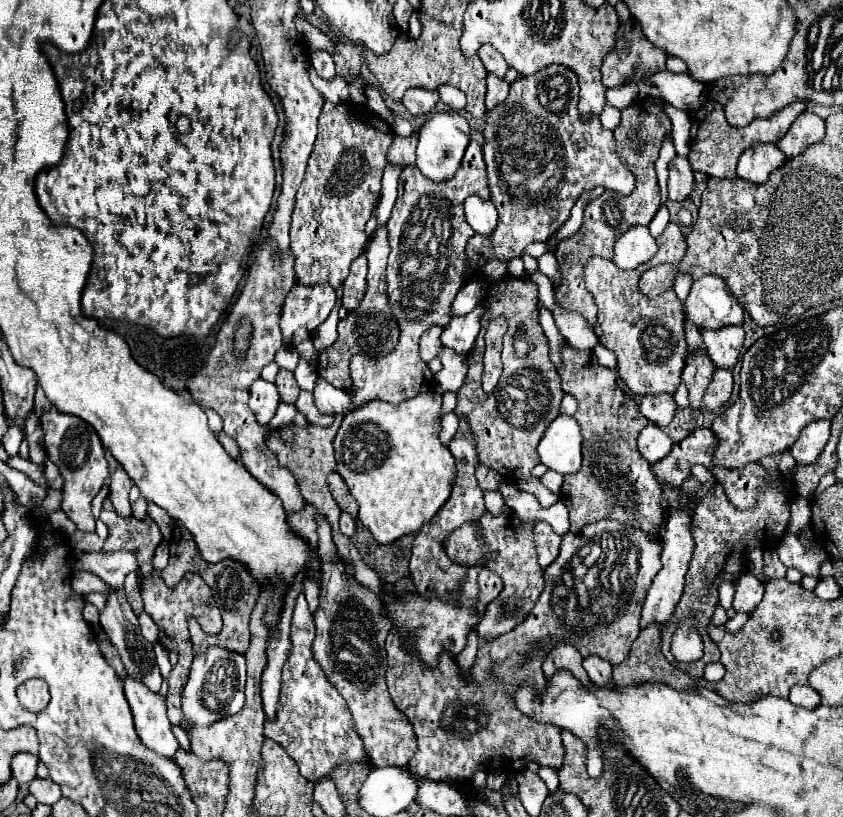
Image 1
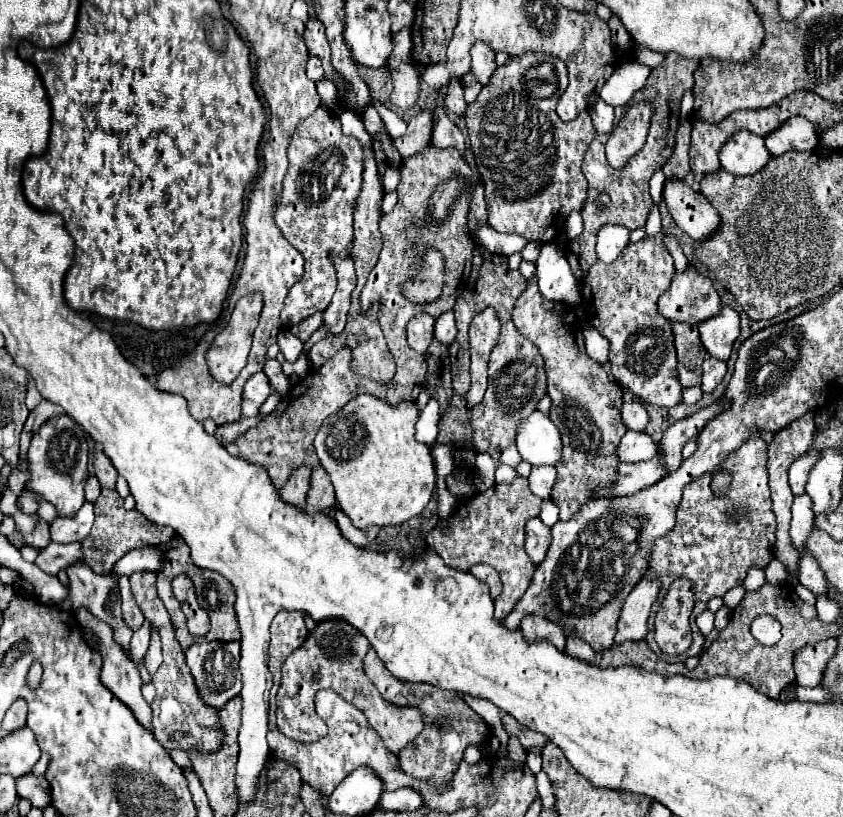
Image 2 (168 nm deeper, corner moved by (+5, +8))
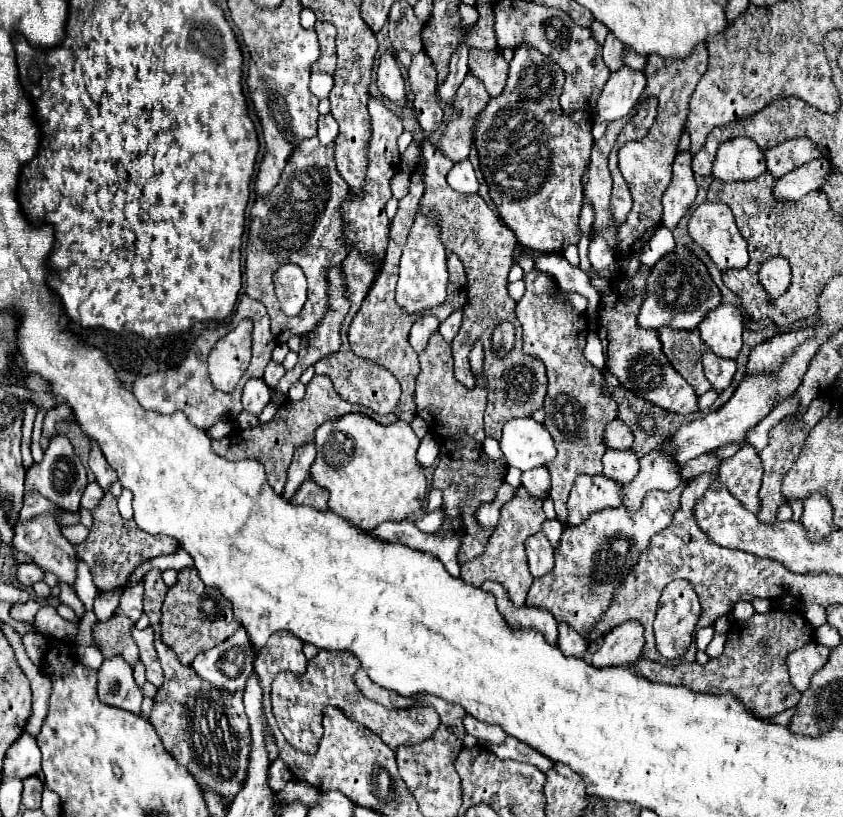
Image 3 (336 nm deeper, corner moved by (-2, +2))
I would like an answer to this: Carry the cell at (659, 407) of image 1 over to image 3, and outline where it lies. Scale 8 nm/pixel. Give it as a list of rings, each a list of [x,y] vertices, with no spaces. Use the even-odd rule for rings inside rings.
[[[615,419],[607,425],[607,431],[603,433],[603,443],[607,443],[607,449],[615,449],[615,451],[623,451],[623,449],[629,449],[631,443],[633,443],[633,433],[631,429]]]

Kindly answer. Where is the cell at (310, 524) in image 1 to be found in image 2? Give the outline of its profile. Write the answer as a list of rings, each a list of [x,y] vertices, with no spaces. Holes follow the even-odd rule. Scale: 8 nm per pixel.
[[[296,469],[292,473],[292,477],[288,479],[288,483],[282,487],[280,491],[280,497],[298,507],[298,509],[306,509],[306,495],[308,495],[308,481],[310,481],[310,469]]]

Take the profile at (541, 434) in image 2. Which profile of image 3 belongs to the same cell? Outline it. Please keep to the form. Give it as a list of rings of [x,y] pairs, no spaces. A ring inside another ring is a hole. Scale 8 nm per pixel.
[[[531,417],[511,419],[503,425],[499,449],[509,467],[529,471],[543,467],[555,457],[555,445],[547,429]]]

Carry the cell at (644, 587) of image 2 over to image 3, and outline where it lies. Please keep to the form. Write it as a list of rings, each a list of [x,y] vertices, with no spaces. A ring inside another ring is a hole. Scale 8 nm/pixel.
[[[627,621],[615,627],[603,641],[597,645],[591,655],[593,667],[633,667],[643,649],[643,627],[639,621]]]

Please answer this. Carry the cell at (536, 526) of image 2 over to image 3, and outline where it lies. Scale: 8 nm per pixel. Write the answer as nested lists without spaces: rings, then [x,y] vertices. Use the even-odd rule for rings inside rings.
[[[535,533],[527,539],[525,543],[525,553],[527,553],[527,563],[531,575],[537,579],[545,573],[551,571],[553,567],[553,547],[549,545],[547,537],[543,533]]]

